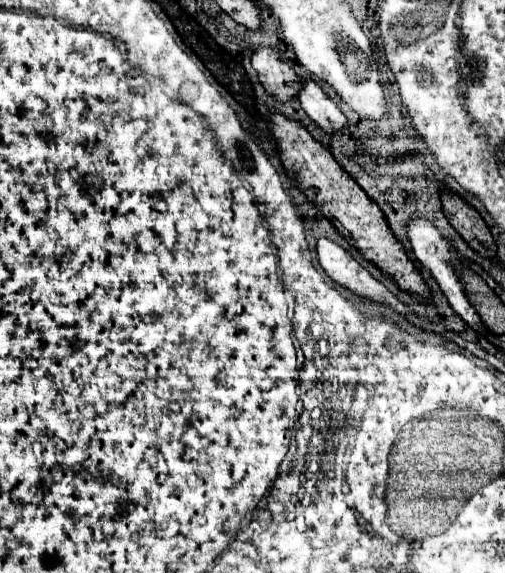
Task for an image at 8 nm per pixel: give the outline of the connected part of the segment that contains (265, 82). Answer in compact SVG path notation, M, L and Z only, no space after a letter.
M259 47L253 53L251 63L265 91L273 95L277 101L291 101L303 89L305 81L299 75L295 75L295 71L285 61L281 61L271 47Z

